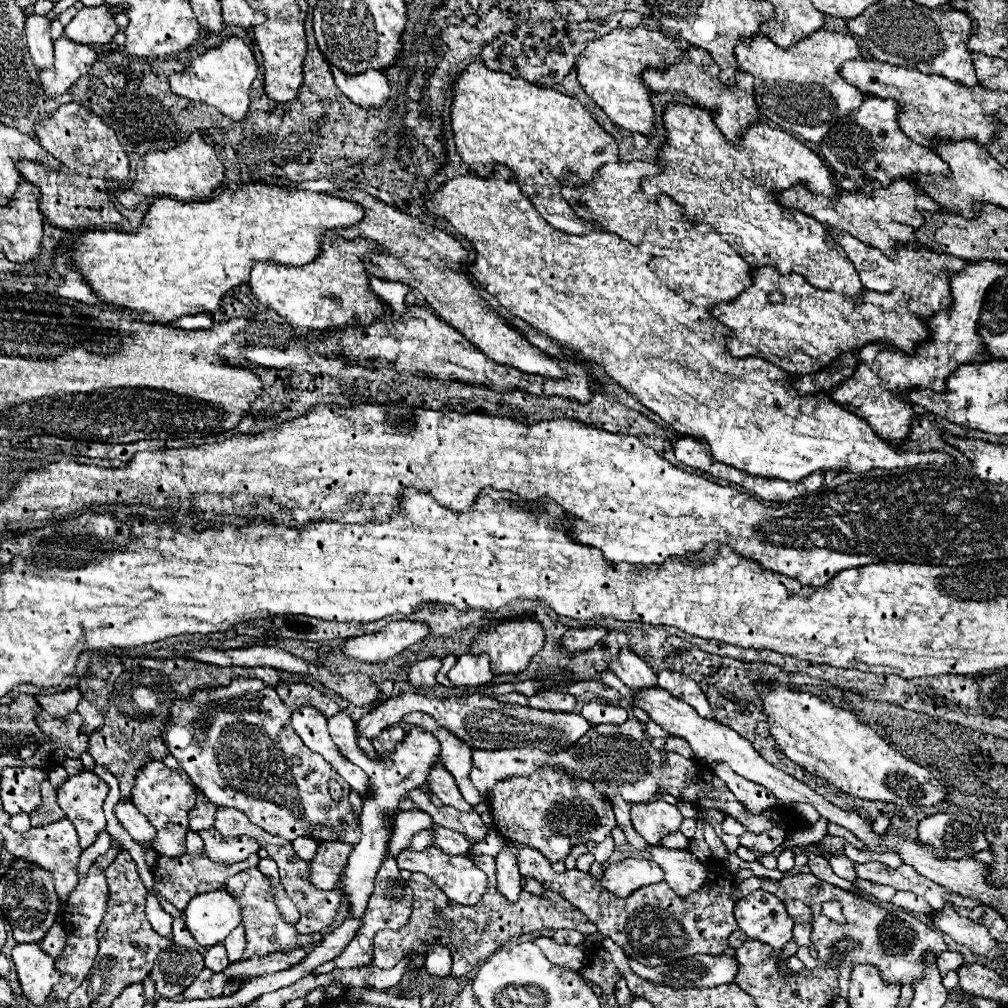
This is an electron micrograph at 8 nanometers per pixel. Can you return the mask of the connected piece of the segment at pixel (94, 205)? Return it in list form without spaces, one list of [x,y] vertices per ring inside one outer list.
[[[65,103],[61,105],[49,119],[39,121],[35,125],[35,135],[39,143],[51,151],[55,159],[59,159],[63,165],[63,175],[43,175],[39,183],[43,183],[41,191],[41,213],[45,221],[49,221],[55,227],[73,231],[75,227],[119,227],[129,229],[129,223],[125,217],[117,211],[115,203],[109,199],[107,181],[125,183],[129,179],[129,159],[121,143],[117,141],[117,135],[111,127],[107,127],[89,107],[81,103]]]

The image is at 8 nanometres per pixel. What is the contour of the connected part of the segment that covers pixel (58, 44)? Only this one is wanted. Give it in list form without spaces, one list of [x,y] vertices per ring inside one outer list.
[[[65,35],[55,41],[53,67],[41,71],[41,85],[49,97],[63,95],[79,77],[87,75],[95,63],[95,51],[91,45],[71,43]]]

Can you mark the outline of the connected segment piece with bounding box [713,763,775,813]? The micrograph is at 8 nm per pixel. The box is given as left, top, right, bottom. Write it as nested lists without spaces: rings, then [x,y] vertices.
[[[715,763],[713,769],[717,769],[717,775],[727,783],[727,787],[735,795],[735,799],[739,803],[743,803],[745,811],[759,813],[759,811],[765,811],[769,807],[775,807],[775,799],[765,787],[759,787],[757,783],[745,781],[741,775],[735,775],[731,771],[731,767],[727,767],[725,763],[723,765]]]

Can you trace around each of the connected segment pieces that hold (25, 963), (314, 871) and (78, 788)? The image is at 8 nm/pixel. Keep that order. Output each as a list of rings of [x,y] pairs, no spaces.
[[[37,943],[15,945],[11,949],[11,957],[23,995],[33,1005],[43,1005],[51,995],[51,987],[59,981],[59,971],[53,965],[53,957],[43,953]]]
[[[323,841],[317,847],[315,857],[309,861],[309,883],[319,889],[335,889],[339,875],[351,853],[351,845],[341,841]]]
[[[83,771],[59,789],[59,807],[65,817],[75,825],[81,849],[93,845],[99,831],[105,829],[103,801],[109,793],[109,785],[93,771]]]

